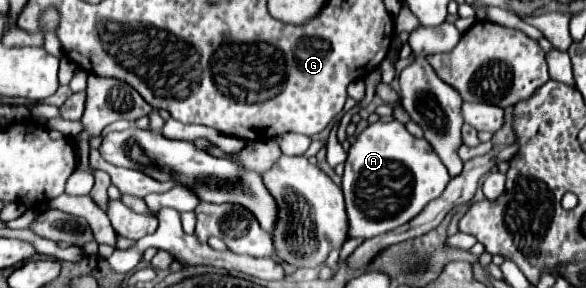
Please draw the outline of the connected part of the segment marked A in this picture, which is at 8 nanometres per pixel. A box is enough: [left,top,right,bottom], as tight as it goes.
[342,121,450,239]

